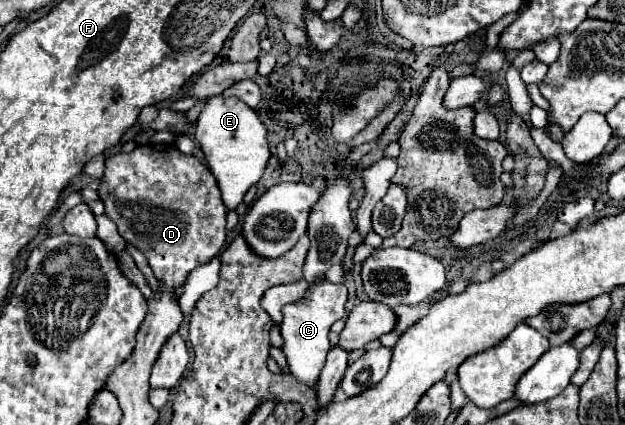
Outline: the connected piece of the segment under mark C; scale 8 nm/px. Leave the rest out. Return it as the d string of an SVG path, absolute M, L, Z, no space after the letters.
M321 282L315 286L309 286L305 296L299 302L287 304L283 308L283 324L281 324L281 334L285 340L283 352L289 362L291 374L303 382L303 384L317 384L319 372L325 366L325 356L331 350L329 344L329 328L335 320L345 318L345 302L347 302L347 288L343 284L331 284L331 282Z

